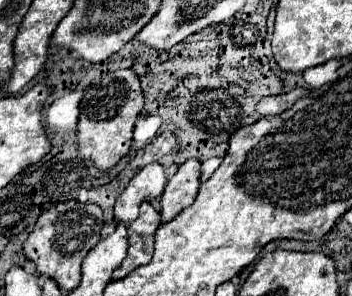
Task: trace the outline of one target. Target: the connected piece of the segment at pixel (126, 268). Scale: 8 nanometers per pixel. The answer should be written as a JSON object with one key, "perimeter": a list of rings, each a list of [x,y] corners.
{"perimeter":[[[140,205],[140,215],[136,221],[128,225],[128,255],[120,263],[120,267],[112,273],[112,279],[122,279],[136,267],[148,263],[152,259],[154,249],[154,233],[160,227],[160,213],[150,205]]]}

